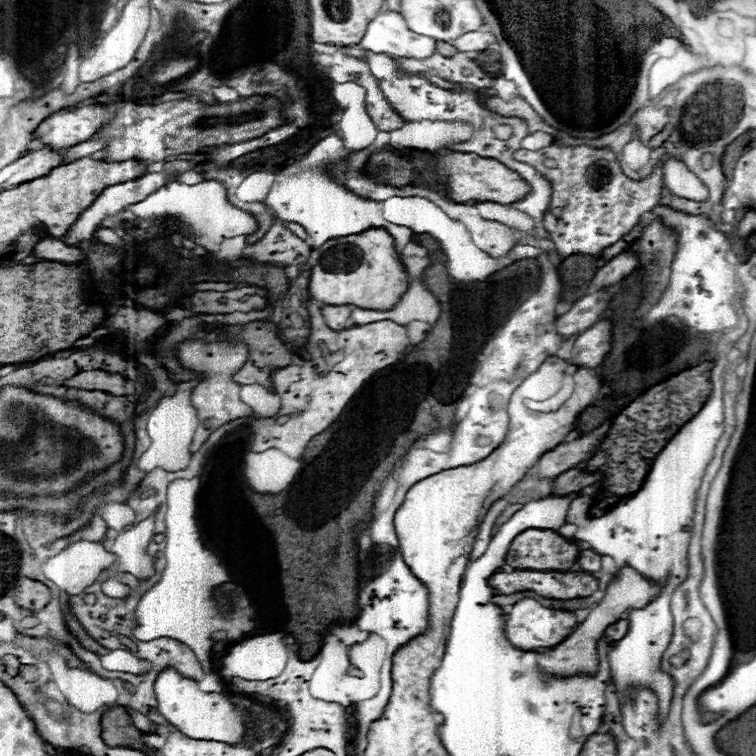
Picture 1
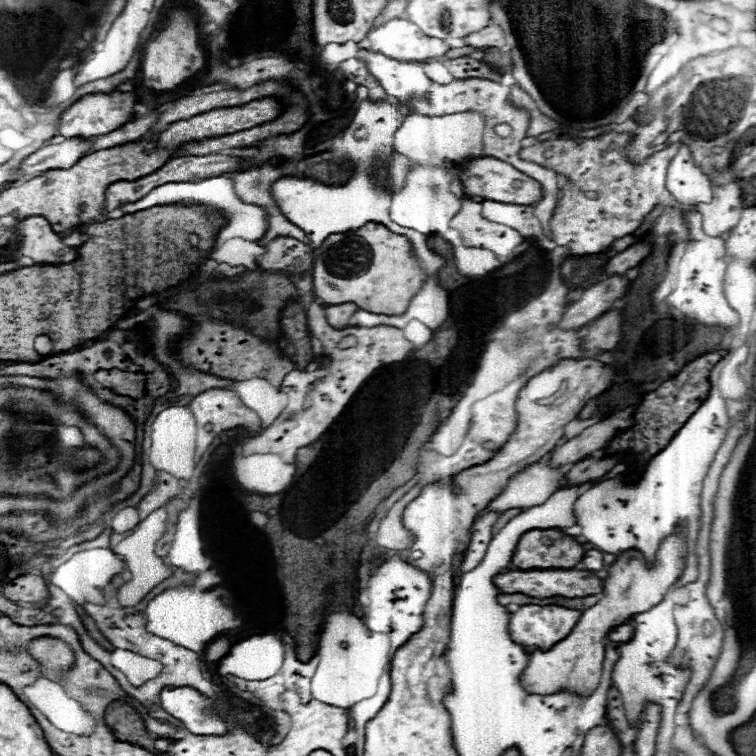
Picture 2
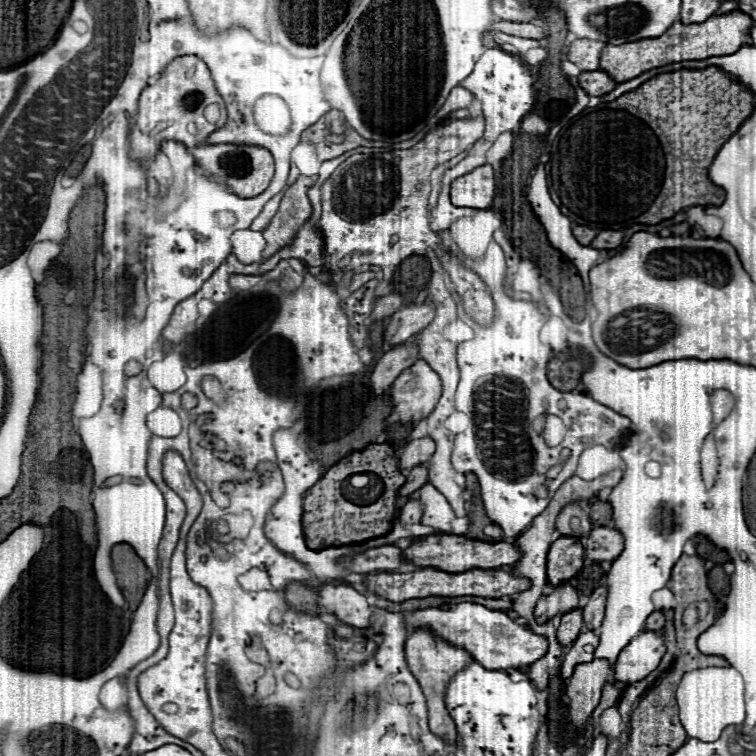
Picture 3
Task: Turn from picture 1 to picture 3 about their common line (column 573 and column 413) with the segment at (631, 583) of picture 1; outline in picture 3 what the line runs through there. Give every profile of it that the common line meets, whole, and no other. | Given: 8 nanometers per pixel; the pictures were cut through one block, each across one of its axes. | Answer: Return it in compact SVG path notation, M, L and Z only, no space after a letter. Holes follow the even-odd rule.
M416 630L408 634L406 640L406 660L408 660L408 668L412 670L412 674L416 676L416 680L420 682L424 696L428 700L428 718L430 718L430 730L440 736L444 742L448 744L456 744L458 742L458 732L456 732L456 724L450 718L448 710L446 710L446 702L444 702L444 694L446 694L446 684L452 680L454 674L462 672L462 668L466 668L466 664L472 662L472 656L464 650L458 650L456 646L432 636L428 630Z

